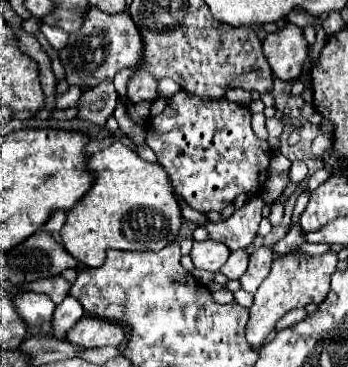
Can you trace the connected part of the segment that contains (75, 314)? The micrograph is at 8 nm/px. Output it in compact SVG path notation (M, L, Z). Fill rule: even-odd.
M67 296L57 308L55 308L55 314L53 314L53 336L55 338L63 338L63 332L71 330L71 326L85 314L83 306Z

